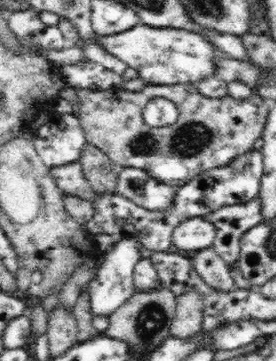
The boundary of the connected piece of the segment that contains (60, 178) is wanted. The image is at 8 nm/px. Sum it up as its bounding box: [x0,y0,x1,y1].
[50,162,96,203]

